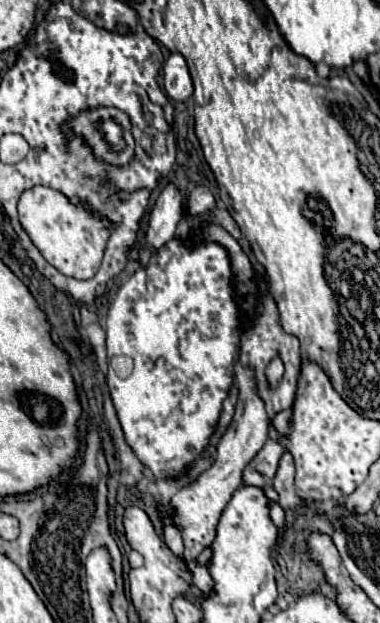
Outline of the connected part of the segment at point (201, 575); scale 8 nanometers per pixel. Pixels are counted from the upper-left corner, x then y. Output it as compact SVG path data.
M188 562L188 568L194 576L194 586L200 588L204 594L214 592L214 580L210 578L210 572L204 566L198 566L196 562Z

